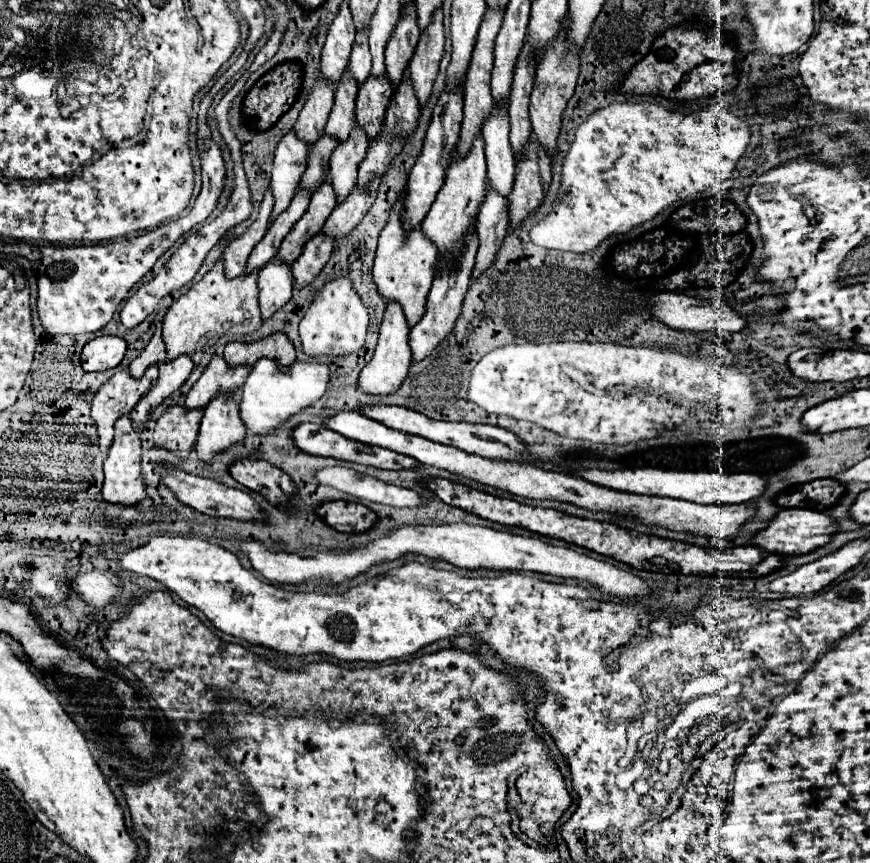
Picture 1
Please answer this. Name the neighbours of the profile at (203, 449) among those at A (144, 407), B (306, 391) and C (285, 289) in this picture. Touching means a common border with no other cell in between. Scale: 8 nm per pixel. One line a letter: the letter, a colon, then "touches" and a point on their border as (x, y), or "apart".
A: apart
B: touches (240, 416)
C: apart

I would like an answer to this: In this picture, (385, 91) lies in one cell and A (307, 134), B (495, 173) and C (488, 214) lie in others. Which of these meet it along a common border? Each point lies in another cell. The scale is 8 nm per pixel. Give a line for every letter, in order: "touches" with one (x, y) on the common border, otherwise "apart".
A: apart
B: apart
C: apart

